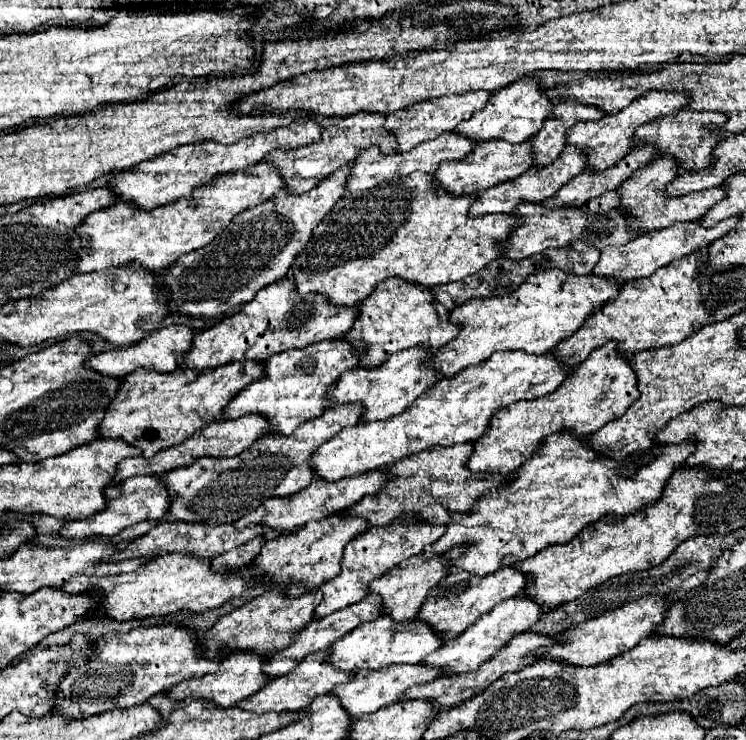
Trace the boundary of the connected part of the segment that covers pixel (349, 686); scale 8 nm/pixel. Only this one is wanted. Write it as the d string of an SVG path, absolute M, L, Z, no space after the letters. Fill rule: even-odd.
M389 665L379 671L363 669L359 673L355 673L355 677L349 683L337 685L331 693L335 693L341 699L341 705L345 705L345 709L347 709L347 713L351 713L351 717L361 717L367 713L375 713L377 709L397 701L409 687L431 681L441 675L443 675L443 669L429 667L429 665Z

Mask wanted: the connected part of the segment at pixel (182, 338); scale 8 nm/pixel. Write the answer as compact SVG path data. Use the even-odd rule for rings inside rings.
M169 325L165 329L159 329L159 331L151 333L149 337L145 337L143 341L139 341L135 345L117 347L113 351L91 355L87 359L87 365L91 365L99 373L109 373L111 377L125 377L125 375L133 373L139 367L151 367L151 369L157 369L161 373L171 373L171 371L179 369L177 359L183 357L193 347L193 337L195 335L197 335L197 331L193 327L187 327L187 325Z

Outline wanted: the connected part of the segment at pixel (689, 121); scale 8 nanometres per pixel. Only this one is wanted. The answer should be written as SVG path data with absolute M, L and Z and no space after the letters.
M679 109L673 115L659 117L655 121L649 121L635 133L635 141L651 143L659 149L663 155L671 155L679 161L679 167L685 171L699 171L713 163L713 151L721 143L723 131L721 127L727 123L727 115L723 111L687 111Z

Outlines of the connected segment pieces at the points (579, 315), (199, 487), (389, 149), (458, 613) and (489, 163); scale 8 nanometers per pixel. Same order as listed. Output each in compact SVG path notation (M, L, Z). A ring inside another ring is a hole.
M547 269L543 273L533 273L511 295L475 299L475 301L467 301L465 305L459 305L457 309L453 309L451 321L461 325L461 331L457 339L449 341L445 347L435 351L435 367L443 371L445 377L451 377L469 365L477 365L485 361L487 357L491 357L493 351L523 349L527 353L543 355L555 349L559 341L563 341L565 337L571 337L591 317L591 313L607 305L615 295L619 295L619 289L621 285L619 281L615 281L615 277L597 277L593 273L575 275L573 271L563 271L563 269Z
M345 403L333 405L323 413L323 417L315 421L307 421L301 425L291 437L283 437L279 433L263 435L255 445L245 449L241 455L215 459L215 457L199 457L189 467L179 467L169 473L163 473L165 485L173 495L171 513L163 517L165 521L203 521L209 525L233 523L253 511L269 497L287 497L301 489L305 489L313 479L311 457L333 435L337 435L345 427L355 427L363 419L361 403Z
M355 113L351 117L341 117L335 119L333 125L325 127L323 139L311 145L303 145L297 149L287 149L287 147L277 147L271 151L265 161L275 163L279 173L283 173L283 179L287 183L287 191L293 193L305 193L319 185L323 179L327 179L335 169L355 161L355 157L363 151L369 149L371 145L381 147L383 153L393 153L397 149L395 135L385 129L385 117L381 113Z
M503 565L499 571L485 577L473 575L463 569L451 569L443 583L439 583L435 591L431 591L431 597L427 597L427 603L423 603L423 609L417 617L423 617L423 621L431 621L431 625L439 625L439 629L447 629L447 633L451 633L451 639L455 639L481 615L491 611L499 601L515 597L521 591L525 591L525 575L513 565Z
M481 141L471 157L459 161L443 161L439 165L435 179L453 195L475 195L481 193L497 183L509 181L525 173L533 167L533 145L531 141L523 143L509 143L509 141Z

